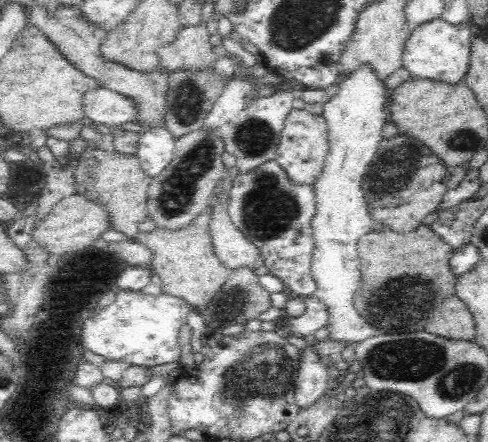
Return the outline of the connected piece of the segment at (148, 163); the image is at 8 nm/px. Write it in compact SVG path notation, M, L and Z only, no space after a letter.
M165 127L141 134L136 159L147 178L157 178L174 159L174 141Z

